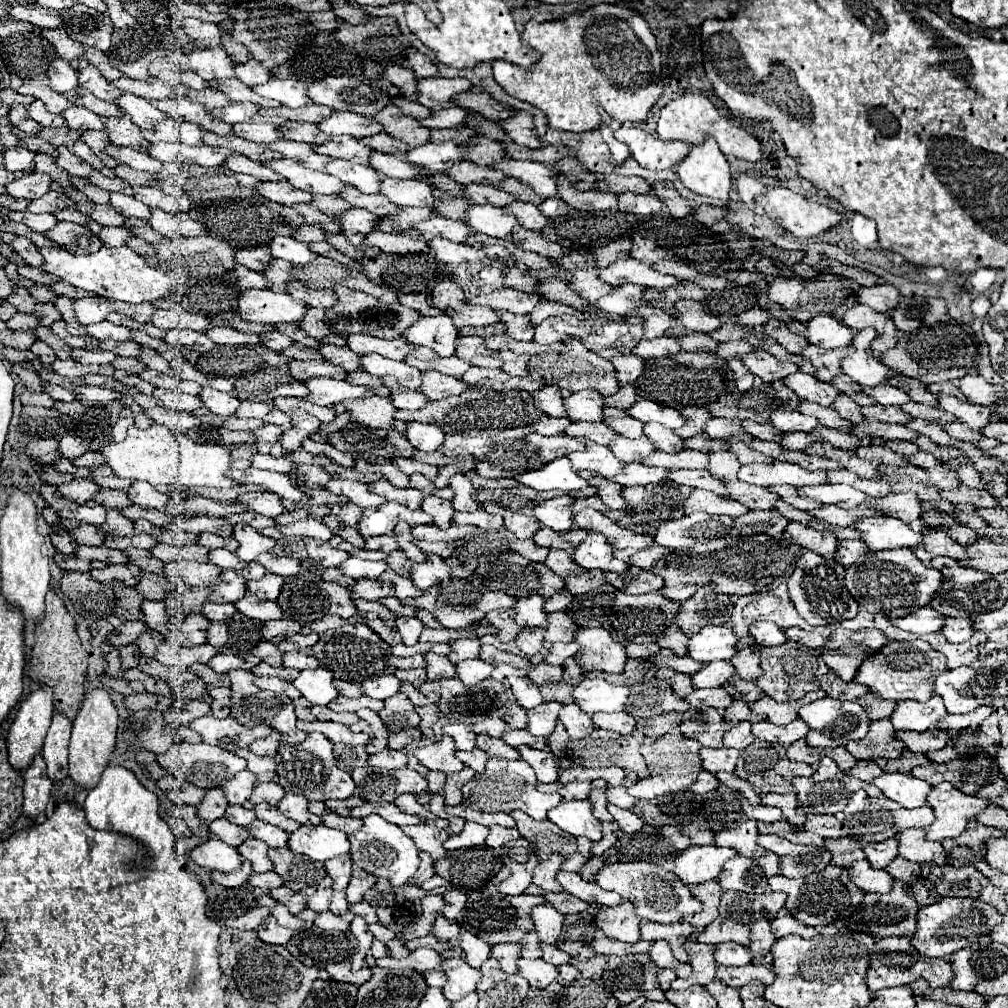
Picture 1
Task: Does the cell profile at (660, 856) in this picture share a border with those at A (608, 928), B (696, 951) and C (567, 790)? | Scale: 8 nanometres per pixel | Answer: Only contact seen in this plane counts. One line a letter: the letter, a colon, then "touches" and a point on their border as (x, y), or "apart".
A: apart
B: apart
C: apart

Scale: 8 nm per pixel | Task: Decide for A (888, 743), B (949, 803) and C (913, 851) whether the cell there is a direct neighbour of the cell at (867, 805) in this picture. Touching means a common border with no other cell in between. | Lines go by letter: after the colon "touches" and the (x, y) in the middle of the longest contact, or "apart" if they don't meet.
A: apart
B: touches (934, 814)
C: touches (909, 828)

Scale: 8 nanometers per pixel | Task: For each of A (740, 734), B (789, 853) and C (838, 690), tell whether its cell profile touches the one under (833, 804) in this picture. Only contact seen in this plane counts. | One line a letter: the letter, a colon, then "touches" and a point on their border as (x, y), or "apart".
A: apart
B: apart
C: apart

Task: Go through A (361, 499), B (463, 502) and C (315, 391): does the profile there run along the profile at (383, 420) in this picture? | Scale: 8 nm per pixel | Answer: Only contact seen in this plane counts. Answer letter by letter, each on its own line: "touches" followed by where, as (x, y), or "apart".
A: apart
B: apart
C: touches (353, 399)

